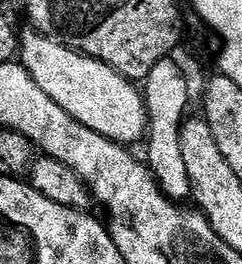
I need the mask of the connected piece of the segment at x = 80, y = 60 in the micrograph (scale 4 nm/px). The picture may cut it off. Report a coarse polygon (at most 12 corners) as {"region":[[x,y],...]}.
{"region":[[32,28],[19,61],[79,124],[146,137],[142,91],[115,68]]}

